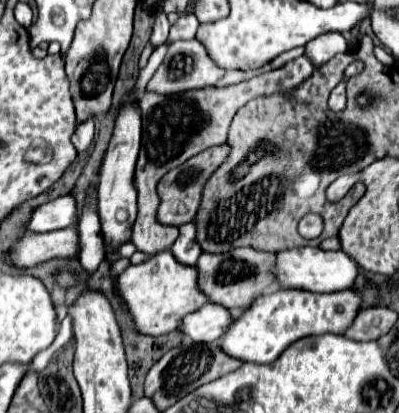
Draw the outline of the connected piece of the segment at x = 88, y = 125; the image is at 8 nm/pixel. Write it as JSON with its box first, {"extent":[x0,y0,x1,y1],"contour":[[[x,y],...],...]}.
{"extent":[71,119,93,151],"contour":[[[85,119],[85,121],[77,123],[71,139],[73,139],[73,145],[77,151],[85,151],[93,141],[93,119]]]}

